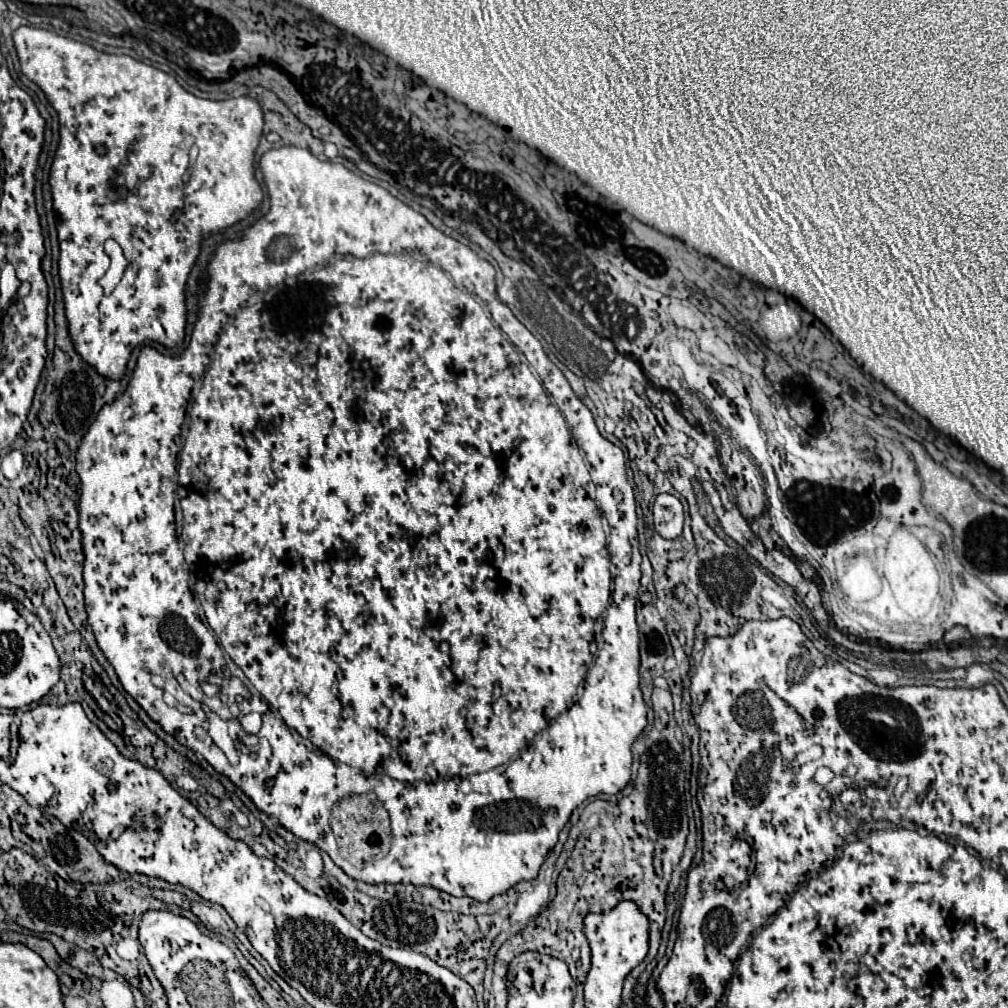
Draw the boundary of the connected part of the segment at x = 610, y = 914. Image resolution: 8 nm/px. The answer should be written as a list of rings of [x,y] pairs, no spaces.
[[[619,901],[607,913],[587,913],[583,931],[591,947],[591,965],[605,965],[605,985],[623,985],[625,977],[645,959],[649,949],[649,917],[635,901]]]

